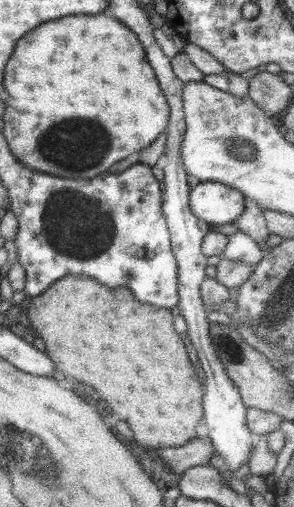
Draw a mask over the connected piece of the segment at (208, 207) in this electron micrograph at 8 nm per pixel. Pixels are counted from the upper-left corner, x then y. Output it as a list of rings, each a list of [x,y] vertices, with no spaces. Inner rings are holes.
[[[200,182],[189,189],[189,209],[193,216],[210,225],[233,223],[243,211],[241,192],[219,183]]]

